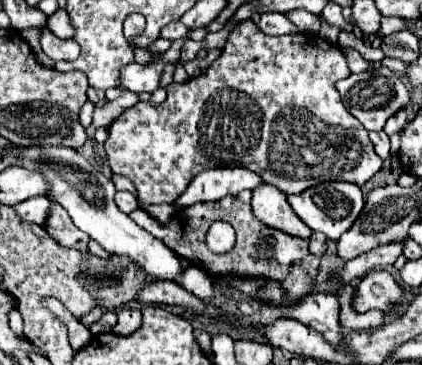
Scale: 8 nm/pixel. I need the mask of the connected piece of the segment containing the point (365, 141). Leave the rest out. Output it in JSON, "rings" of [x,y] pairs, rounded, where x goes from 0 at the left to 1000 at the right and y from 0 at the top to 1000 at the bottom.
{"rings":[[[581,52],[571,63],[562,63],[562,74],[552,79],[552,90],[543,96],[543,112],[533,123],[533,134],[524,140],[519,162],[500,173],[500,184],[491,184],[491,200],[472,205],[472,211],[453,211],[438,227],[405,227],[396,233],[396,277],[382,282],[377,293],[348,282],[348,277],[329,277],[325,288],[296,299],[258,348],[258,375],[249,381],[249,414],[254,414],[254,436],[258,436],[258,458],[273,479],[296,479],[301,490],[315,496],[320,518],[325,518],[325,551],[334,562],[372,562],[372,556],[410,556],[419,545],[419,534],[429,534],[429,523],[438,523],[438,512],[448,512],[448,501],[457,496],[462,479],[472,479],[486,463],[505,463],[505,458],[585,458],[595,468],[609,468],[628,501],[652,507],[656,518],[666,518],[671,529],[713,529],[751,501],[770,501],[770,496],[832,496],[841,507],[863,507],[905,460],[908,441],[889,419],[884,392],[874,381],[874,364],[865,359],[865,348],[855,348],[855,337],[822,304],[822,293],[808,282],[808,260],[799,260],[794,227],[803,216],[827,211],[832,195],[822,184],[822,162],[813,151],[813,140],[794,123],[780,123],[770,107],[761,107],[751,90],[699,90],[699,96],[666,96],[666,101],[642,101],[628,96],[595,52]]]}

